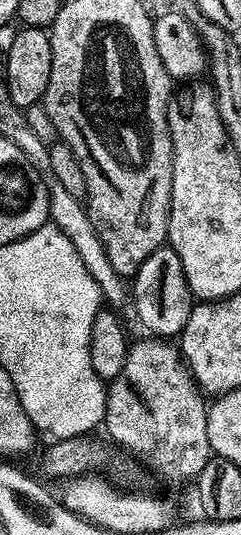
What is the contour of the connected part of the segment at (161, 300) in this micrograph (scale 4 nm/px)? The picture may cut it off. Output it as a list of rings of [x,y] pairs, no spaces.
[[[169,245],[158,247],[141,265],[133,277],[135,283],[135,315],[144,332],[155,337],[178,337],[183,334],[185,321],[193,306],[189,281],[185,281],[185,269],[181,269],[181,257]]]

